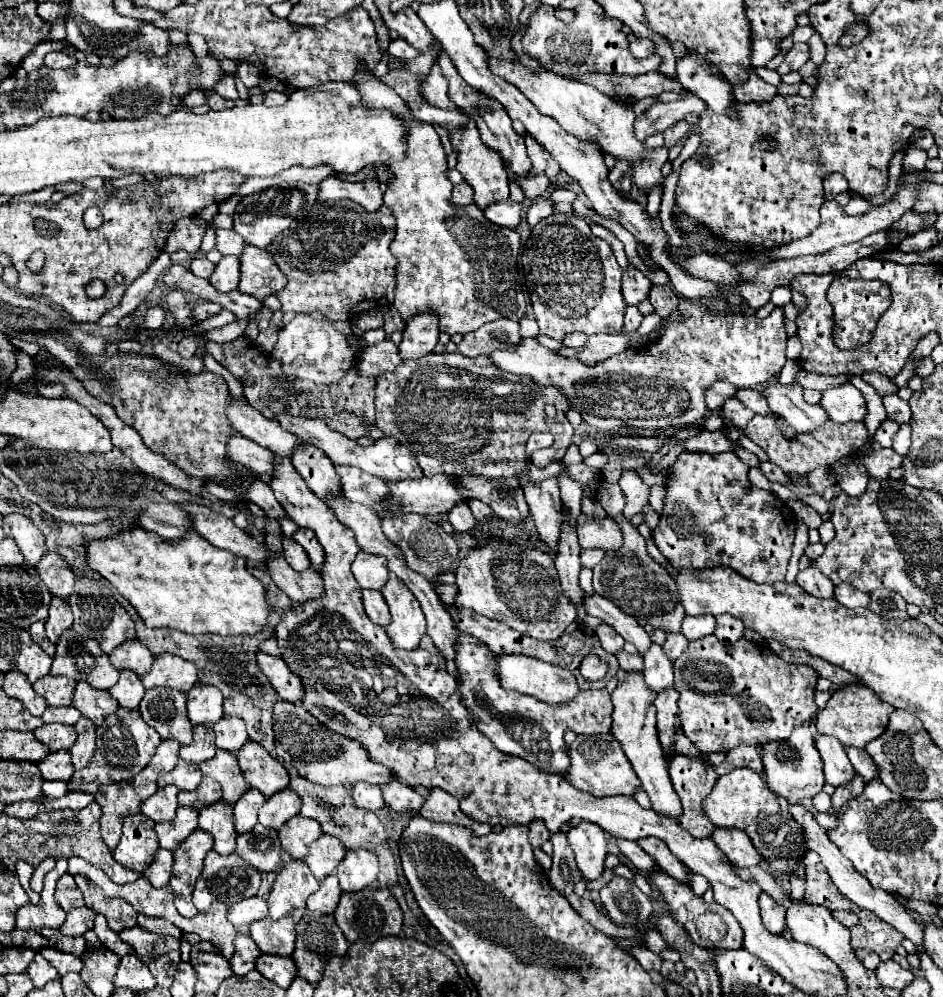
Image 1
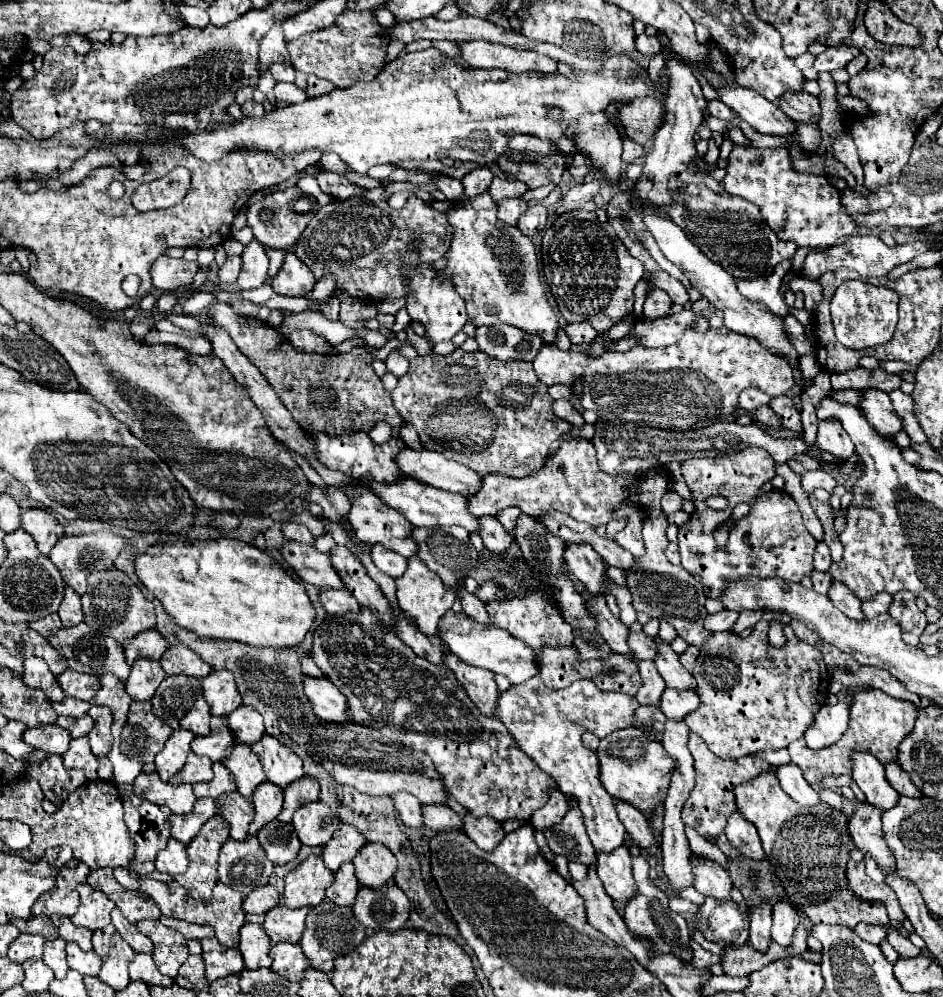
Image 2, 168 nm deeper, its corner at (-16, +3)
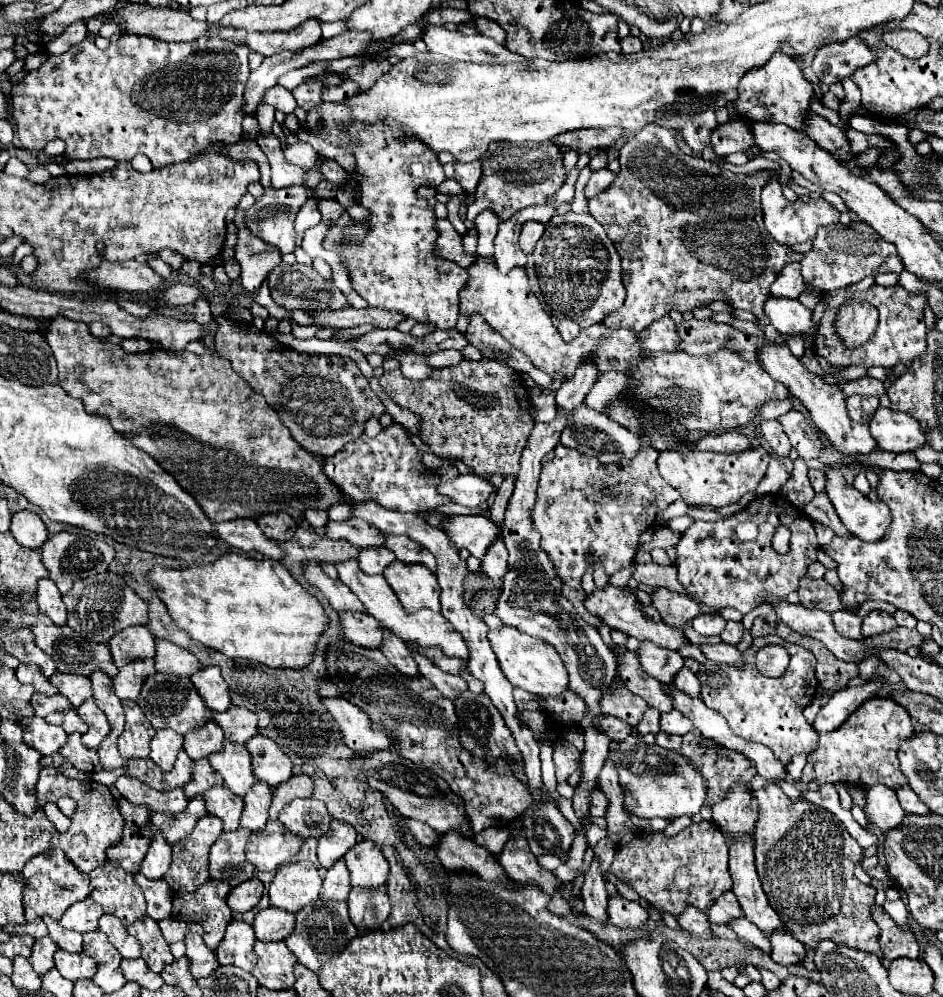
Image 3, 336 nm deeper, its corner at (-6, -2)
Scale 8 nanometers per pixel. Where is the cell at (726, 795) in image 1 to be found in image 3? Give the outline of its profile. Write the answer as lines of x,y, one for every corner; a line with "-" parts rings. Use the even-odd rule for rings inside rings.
766,784
762,790
752,792
752,796
758,802
754,830
756,872
770,906
778,912
784,926
794,934
794,938
810,948
814,948
818,940
830,938
848,948
882,956
878,946
878,924
874,924
870,912
876,890
854,876
854,866
862,858
862,846
846,832
844,824
832,812
810,802
792,802
776,784

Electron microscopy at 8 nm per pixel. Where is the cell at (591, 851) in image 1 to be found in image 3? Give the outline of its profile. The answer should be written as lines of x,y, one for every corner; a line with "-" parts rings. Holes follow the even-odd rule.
618,892
608,898
608,922
620,928
640,928
644,926
648,912
640,906
638,900
626,900

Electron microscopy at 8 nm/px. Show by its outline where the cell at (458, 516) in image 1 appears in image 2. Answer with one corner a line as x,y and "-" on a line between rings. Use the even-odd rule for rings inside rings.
496,517
480,519
480,537
486,549
494,555
504,555
514,541
512,533
504,531
504,527
500,527
500,521

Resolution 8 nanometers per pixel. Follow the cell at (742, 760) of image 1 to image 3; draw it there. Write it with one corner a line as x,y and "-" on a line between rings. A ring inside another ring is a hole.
874,696
874,700
866,700
866,704
862,704
862,708
856,708
848,720
834,732
830,734
822,734
820,736
820,744
818,744
818,750
808,754
808,762
806,762
806,768
802,772
802,778
800,782
802,784
810,784
810,782
816,782
816,784
884,784
888,788
896,788
896,786
902,786
906,784
906,776
900,772
898,768
898,744
902,738
908,738
910,734
914,732
914,722
910,718
910,714
898,706
894,700
890,698
880,698
880,696

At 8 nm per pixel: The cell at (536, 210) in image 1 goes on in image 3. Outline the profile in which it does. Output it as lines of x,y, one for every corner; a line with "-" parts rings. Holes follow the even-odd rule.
604,168
604,170
598,170
598,172
594,172
592,174
592,178
588,180
588,184
586,184
586,198
592,198
592,196
596,196
596,194
600,194
602,190
606,190
610,184
612,184
612,180
616,178
616,174
612,174
608,168

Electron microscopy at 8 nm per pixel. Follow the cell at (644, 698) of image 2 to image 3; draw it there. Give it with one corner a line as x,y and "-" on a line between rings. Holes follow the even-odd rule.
648,708
636,730
640,734
648,734
648,732
654,732
656,734
658,732
658,716
660,716
660,712
656,708

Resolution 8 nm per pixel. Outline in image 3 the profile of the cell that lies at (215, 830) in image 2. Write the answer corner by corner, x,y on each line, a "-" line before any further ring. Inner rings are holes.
204,816
194,826
192,834
172,846
172,866
164,880
176,894
198,890
208,878
208,850
222,834
222,820

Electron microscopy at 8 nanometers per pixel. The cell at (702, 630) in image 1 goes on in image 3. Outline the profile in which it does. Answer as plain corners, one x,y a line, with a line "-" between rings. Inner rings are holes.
710,612
710,614
700,614
698,618
694,618
692,628
702,634
702,636
714,636
720,634
722,628
726,626
726,620
718,614
718,612

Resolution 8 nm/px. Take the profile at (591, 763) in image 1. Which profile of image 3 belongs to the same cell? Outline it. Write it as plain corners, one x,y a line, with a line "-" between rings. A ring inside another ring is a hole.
632,734
632,738
622,742
618,780
624,796
624,810
638,818
678,818
696,814
706,798
706,786
700,772
696,772
680,752
664,750
658,744
646,744
638,734

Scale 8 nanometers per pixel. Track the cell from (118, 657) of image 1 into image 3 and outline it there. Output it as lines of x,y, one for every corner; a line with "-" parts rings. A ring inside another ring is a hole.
130,626
124,632
118,632
110,642
110,652
114,664
122,668
124,664
138,658
154,658
156,640
146,626

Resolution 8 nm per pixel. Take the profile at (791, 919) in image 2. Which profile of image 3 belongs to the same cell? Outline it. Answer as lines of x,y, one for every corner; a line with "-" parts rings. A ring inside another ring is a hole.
778,928
778,932
774,932
774,936
768,936
768,940
770,940
770,948
772,948
770,956
778,964
784,964
784,966
798,964
806,956
804,944
794,940
794,936
790,936
790,932
784,928

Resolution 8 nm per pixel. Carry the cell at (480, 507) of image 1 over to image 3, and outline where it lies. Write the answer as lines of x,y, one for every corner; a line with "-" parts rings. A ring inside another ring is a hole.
506,476
504,478
504,484
500,486
500,490
496,492
492,504
490,504
490,522
492,524
502,526
508,500
512,496
512,488
514,488
514,476

